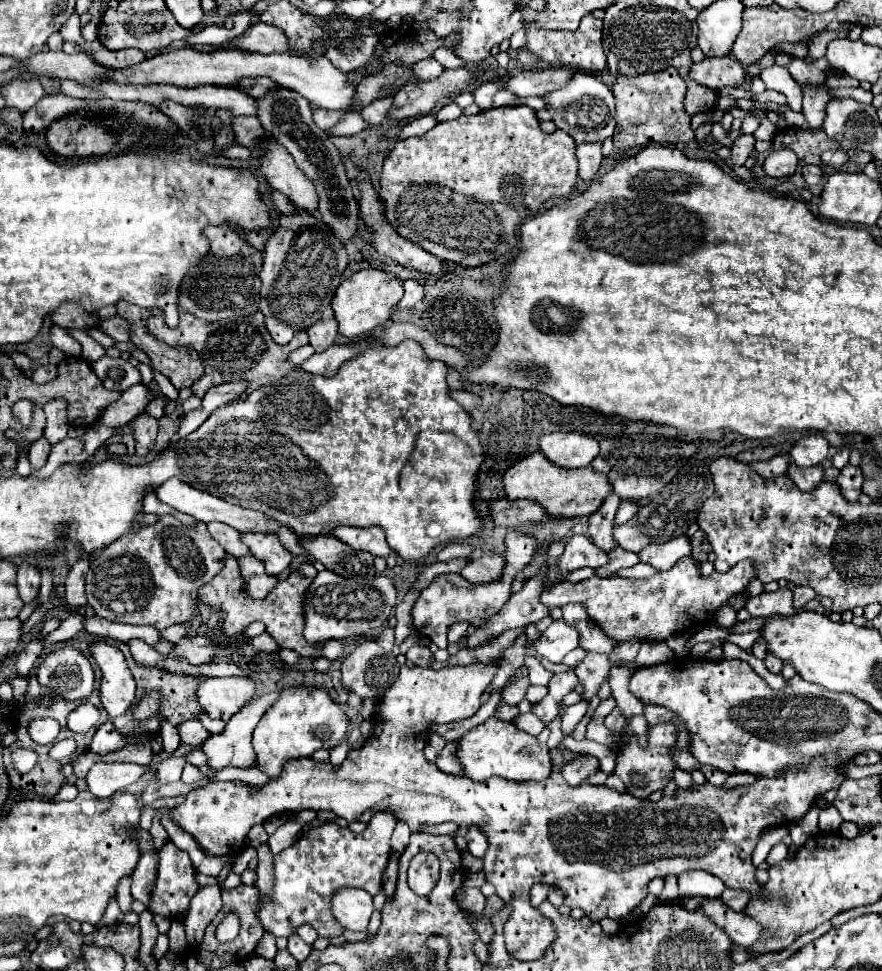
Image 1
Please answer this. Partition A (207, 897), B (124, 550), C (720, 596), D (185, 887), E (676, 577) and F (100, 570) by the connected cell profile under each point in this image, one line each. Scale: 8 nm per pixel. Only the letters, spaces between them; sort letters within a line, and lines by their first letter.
A
B F
C E
D

